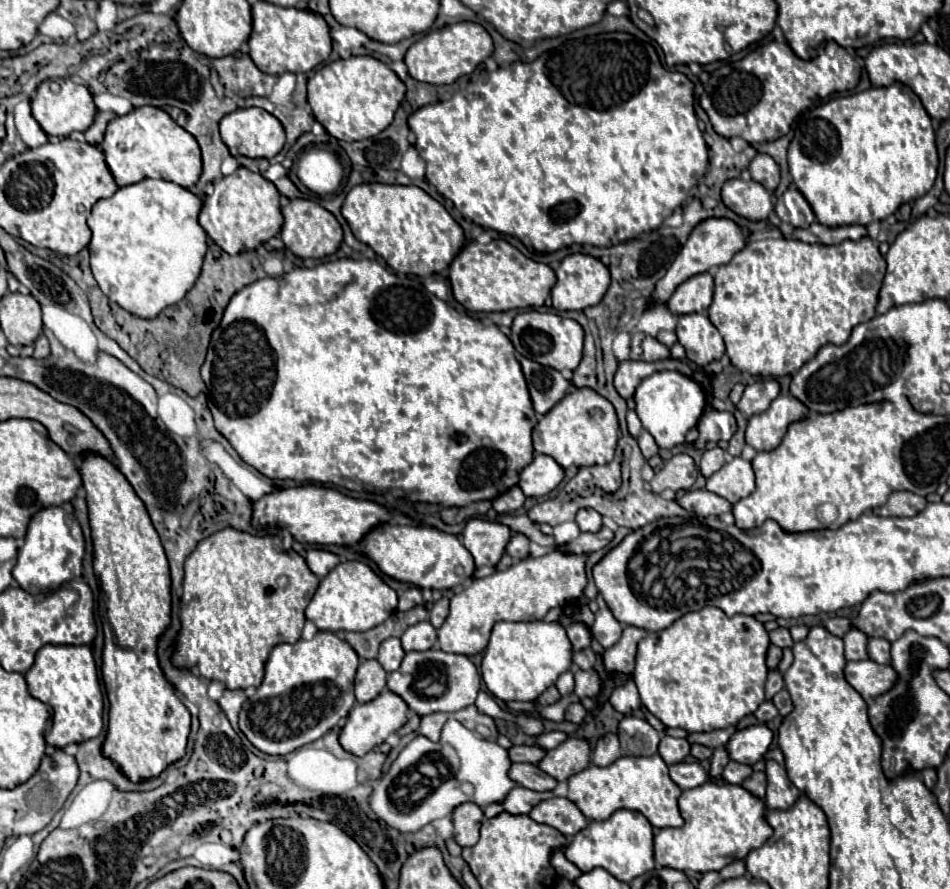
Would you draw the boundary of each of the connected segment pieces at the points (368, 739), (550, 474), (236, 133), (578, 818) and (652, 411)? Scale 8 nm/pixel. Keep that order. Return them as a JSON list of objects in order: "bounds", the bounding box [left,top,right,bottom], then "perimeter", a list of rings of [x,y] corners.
[{"bounds":[340,691,408,755],"perimeter":[[[382,691],[380,697],[364,703],[364,705],[354,705],[350,715],[348,715],[348,723],[342,727],[340,733],[340,743],[346,751],[354,753],[354,755],[364,755],[368,751],[372,751],[376,745],[380,745],[382,741],[386,741],[386,737],[390,733],[396,733],[400,727],[406,725],[408,721],[408,705],[404,705],[402,697],[396,697],[396,693],[392,691]]]},{"bounds":[518,453,564,497],"perimeter":[[[534,453],[532,463],[520,471],[518,487],[528,497],[542,497],[548,495],[552,489],[556,489],[562,477],[564,477],[564,469],[552,457]]]},{"bounds":[220,107,286,159],"perimeter":[[[258,107],[228,113],[220,121],[220,135],[230,153],[252,159],[278,155],[286,141],[280,121]]]},{"bounds":[528,797,588,837],"perimeter":[[[552,797],[546,801],[540,801],[532,811],[528,813],[536,823],[550,825],[558,829],[566,837],[574,837],[584,825],[588,825],[588,819],[582,815],[582,811],[564,797]]]},{"bounds":[634,371,706,449],"perimeter":[[[656,371],[636,387],[634,401],[644,429],[656,439],[658,447],[672,449],[674,445],[684,443],[684,435],[698,425],[706,409],[706,391],[698,381],[680,371]]]}]

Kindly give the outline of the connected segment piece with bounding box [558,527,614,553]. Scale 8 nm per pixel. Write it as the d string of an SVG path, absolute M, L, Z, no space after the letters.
M602 527L596 533L580 533L578 539L574 539L570 543L564 543L558 549L570 551L570 553L586 553L586 551L592 553L592 551L604 549L612 539L614 539L614 531L608 529L608 527Z

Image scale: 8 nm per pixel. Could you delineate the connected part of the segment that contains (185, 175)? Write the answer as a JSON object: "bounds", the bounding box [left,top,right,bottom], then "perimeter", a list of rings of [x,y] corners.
{"bounds":[102,105,202,189],"perimeter":[[[150,105],[138,107],[128,115],[114,117],[104,133],[102,151],[118,187],[152,177],[190,189],[192,185],[196,185],[202,173],[200,147],[196,139],[186,129],[182,129],[166,111]]]}

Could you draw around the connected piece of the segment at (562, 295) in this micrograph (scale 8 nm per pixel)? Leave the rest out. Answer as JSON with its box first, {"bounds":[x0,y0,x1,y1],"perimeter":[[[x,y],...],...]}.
{"bounds":[552,255,610,311],"perimeter":[[[568,255],[562,259],[560,267],[556,269],[556,285],[552,289],[552,307],[558,311],[572,311],[572,309],[586,309],[592,305],[598,305],[610,285],[610,273],[608,269],[590,255]]]}

